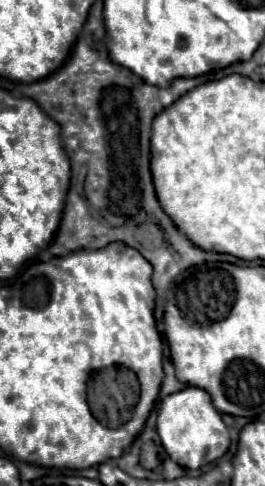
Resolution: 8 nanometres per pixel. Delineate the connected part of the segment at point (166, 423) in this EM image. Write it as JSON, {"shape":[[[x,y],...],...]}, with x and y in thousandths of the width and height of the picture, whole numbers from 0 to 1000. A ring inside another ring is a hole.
{"shape":[[[728,794],[691,798],[683,807],[623,815],[608,823],[608,840],[592,852],[592,893],[638,942],[691,963],[758,963],[766,955],[834,942],[872,909],[834,852],[789,827],[789,811]]]}

